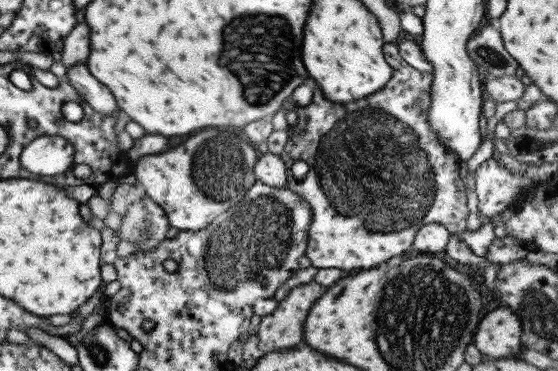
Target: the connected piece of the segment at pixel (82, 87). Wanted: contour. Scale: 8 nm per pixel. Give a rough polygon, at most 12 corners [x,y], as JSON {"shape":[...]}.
{"shape":[[82,61],[66,68],[69,84],[96,113],[118,109],[110,91]]}

